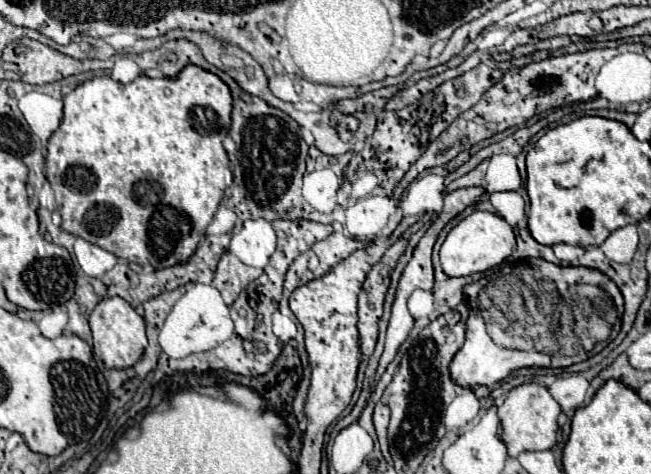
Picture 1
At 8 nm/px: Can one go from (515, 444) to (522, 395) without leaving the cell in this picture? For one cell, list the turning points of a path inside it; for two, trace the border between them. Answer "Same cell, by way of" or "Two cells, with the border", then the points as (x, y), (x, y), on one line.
Same cell, by way of (517, 420)

